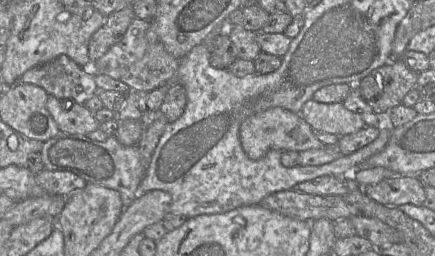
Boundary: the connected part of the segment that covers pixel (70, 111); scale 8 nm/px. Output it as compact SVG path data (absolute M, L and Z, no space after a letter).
M49 94L47 109L61 132L87 136L90 132L100 129L100 123L84 104L75 101L64 104Z

